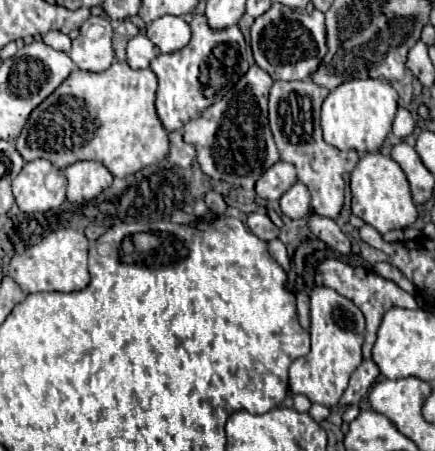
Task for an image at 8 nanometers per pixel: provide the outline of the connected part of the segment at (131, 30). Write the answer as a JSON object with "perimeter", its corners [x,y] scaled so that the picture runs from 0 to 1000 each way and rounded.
{"perimeter":[[[290,42],[280,47],[267,64],[262,64],[262,82],[257,82],[257,95],[262,95],[262,118],[267,118],[267,135],[285,135],[290,131],[290,95],[317,78],[317,60]]]}

